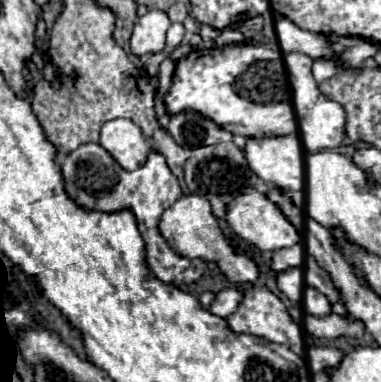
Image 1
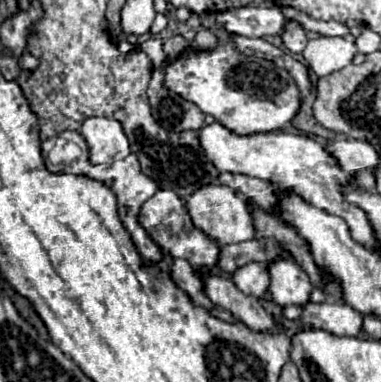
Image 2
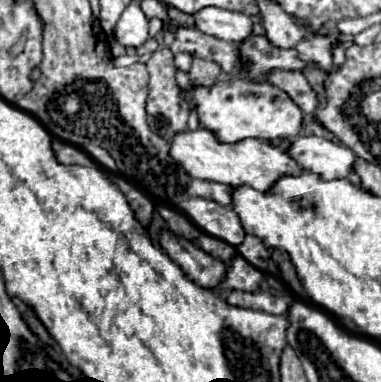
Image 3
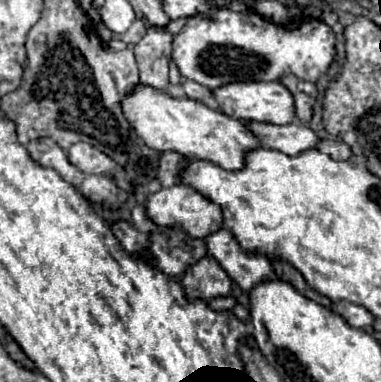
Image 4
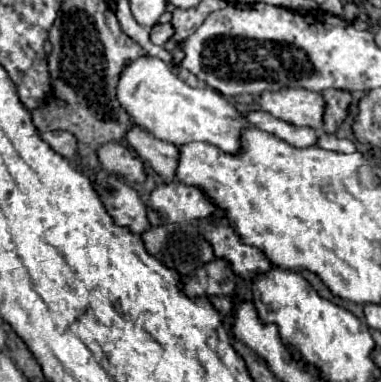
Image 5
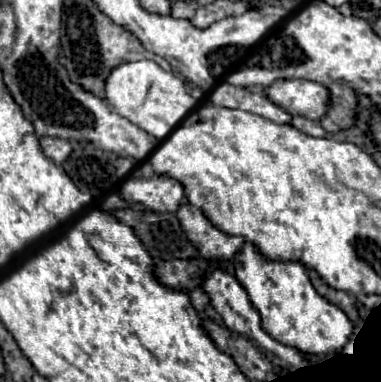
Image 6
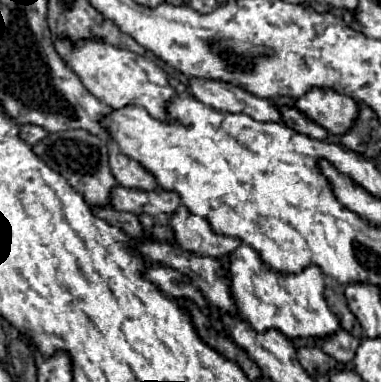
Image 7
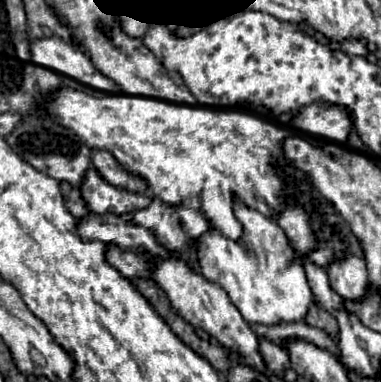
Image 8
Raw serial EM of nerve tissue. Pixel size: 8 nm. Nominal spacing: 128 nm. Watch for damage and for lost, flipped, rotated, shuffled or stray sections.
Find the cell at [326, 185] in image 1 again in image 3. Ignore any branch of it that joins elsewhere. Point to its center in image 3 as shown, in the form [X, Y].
[251, 163]

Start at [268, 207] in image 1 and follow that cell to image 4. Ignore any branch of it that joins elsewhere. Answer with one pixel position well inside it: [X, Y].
[179, 205]

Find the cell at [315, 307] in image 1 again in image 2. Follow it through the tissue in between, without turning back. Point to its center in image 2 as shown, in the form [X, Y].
[287, 285]

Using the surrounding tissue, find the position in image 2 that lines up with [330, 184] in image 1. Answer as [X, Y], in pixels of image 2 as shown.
[330, 180]

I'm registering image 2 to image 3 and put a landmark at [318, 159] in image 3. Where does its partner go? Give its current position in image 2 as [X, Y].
[326, 148]

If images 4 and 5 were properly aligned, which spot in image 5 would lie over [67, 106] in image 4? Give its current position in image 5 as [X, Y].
[88, 101]

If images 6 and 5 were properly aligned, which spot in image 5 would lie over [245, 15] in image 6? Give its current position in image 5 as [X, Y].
[235, 4]

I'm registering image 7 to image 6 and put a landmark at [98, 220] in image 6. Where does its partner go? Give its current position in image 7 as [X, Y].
[111, 234]

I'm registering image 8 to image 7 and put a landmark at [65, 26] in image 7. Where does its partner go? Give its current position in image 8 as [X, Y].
[47, 39]

